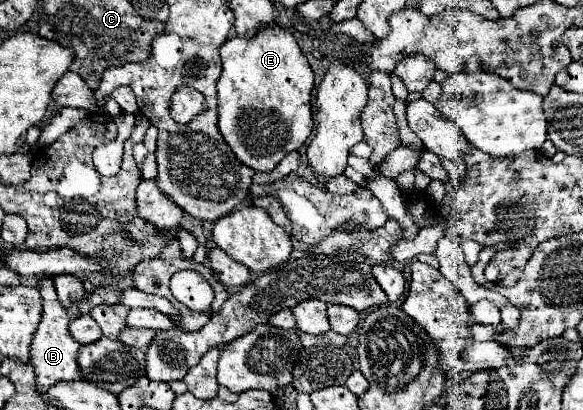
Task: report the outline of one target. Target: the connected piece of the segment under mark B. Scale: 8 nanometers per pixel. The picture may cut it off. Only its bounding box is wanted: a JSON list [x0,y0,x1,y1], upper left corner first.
[30,277,80,393]

